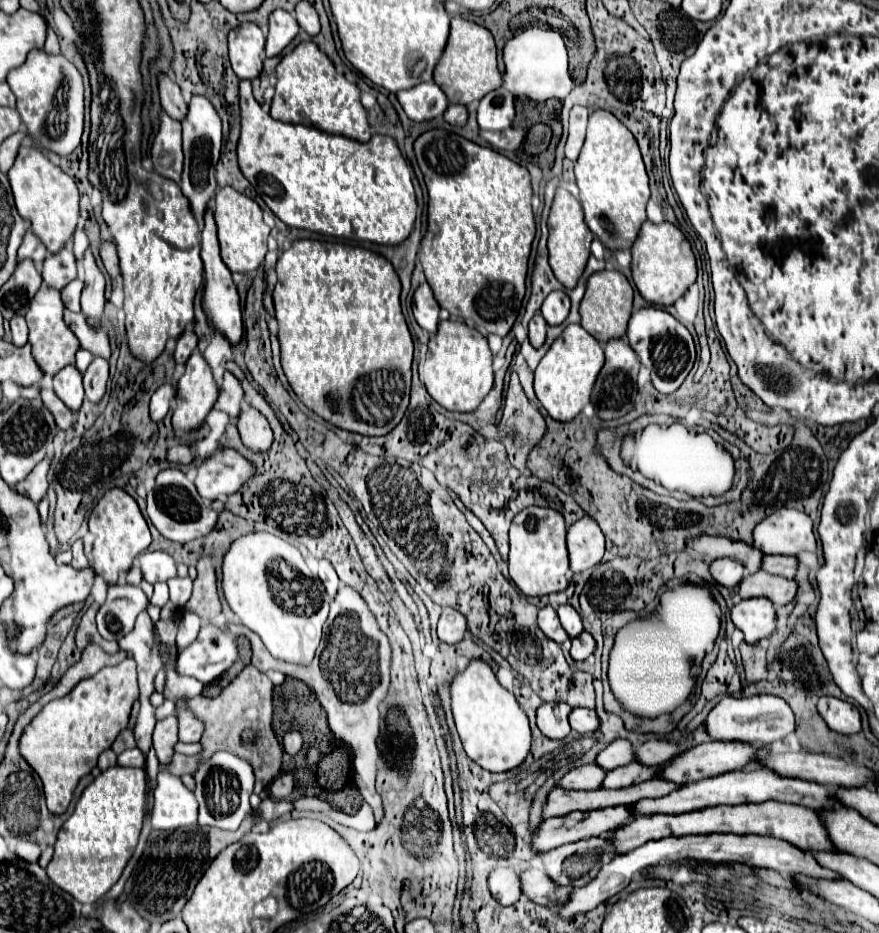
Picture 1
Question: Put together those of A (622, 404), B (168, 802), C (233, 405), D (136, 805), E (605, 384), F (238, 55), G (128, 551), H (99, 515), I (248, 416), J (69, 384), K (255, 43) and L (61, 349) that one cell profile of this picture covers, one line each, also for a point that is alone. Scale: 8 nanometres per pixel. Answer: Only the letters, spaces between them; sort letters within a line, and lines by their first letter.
A E
B
C
D
F K
G H
I
J
L

